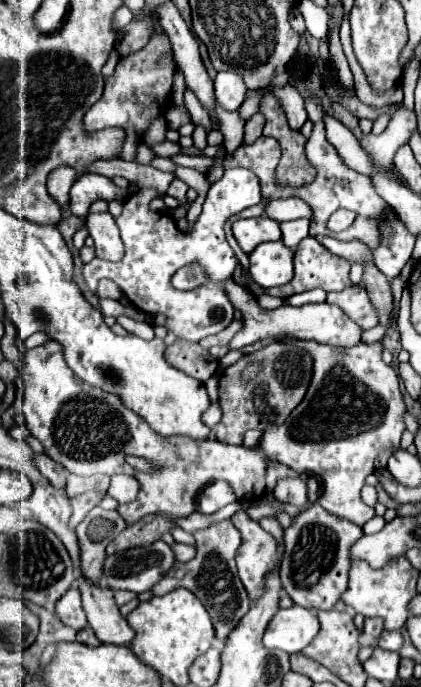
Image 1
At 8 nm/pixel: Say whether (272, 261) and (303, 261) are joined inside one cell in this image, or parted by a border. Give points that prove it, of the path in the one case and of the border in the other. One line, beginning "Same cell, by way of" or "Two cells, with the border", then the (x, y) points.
Two cells, with the border (248, 254), (249, 270), (252, 279), (258, 285), (264, 287), (264, 289), (269, 289), (284, 286), (294, 278), (293, 260), (295, 250)

